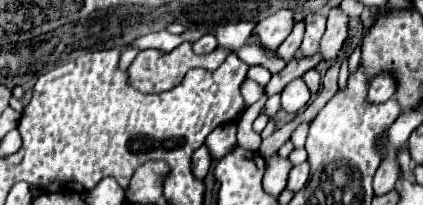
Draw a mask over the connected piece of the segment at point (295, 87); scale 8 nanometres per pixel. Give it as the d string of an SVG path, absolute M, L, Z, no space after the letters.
M293 79L283 91L281 91L281 107L287 113L297 113L309 103L309 89L303 79Z

